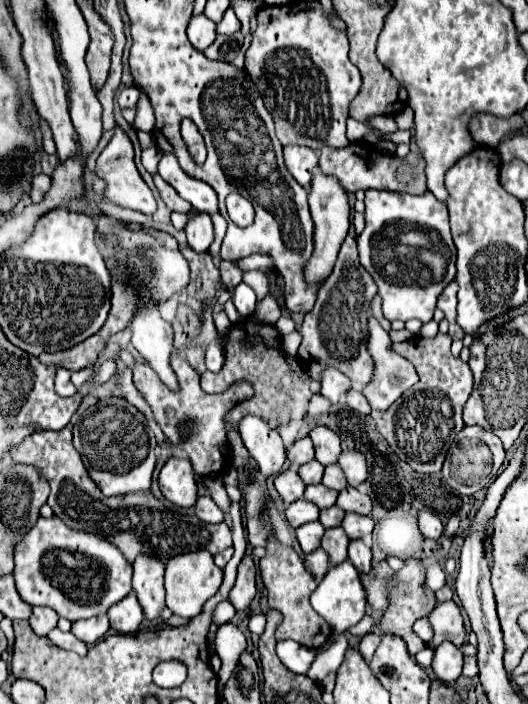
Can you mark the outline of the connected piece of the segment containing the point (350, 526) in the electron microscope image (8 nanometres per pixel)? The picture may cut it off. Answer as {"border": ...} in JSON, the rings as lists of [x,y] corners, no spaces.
{"border":[[[346,513],[342,527],[350,539],[362,539],[364,535],[370,535],[374,529],[374,521],[368,515],[358,515],[358,513]]]}

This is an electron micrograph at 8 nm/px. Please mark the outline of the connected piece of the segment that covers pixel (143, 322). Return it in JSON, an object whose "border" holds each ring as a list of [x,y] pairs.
{"border":[[[148,301],[140,309],[136,309],[130,329],[134,349],[150,363],[160,381],[176,391],[178,381],[172,367],[168,365],[172,353],[172,327],[160,317],[154,301]]]}

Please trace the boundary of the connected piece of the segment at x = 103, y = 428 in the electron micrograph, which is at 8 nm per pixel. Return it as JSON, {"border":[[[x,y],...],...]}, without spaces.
{"border":[[[122,397],[100,399],[74,423],[74,447],[82,455],[92,481],[104,495],[124,495],[150,489],[156,465],[156,439],[142,411]]]}

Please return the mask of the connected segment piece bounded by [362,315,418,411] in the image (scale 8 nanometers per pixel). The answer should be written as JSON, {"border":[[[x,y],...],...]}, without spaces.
{"border":[[[370,315],[370,339],[368,339],[368,351],[374,359],[374,377],[372,381],[364,387],[364,397],[368,399],[370,407],[376,409],[376,411],[386,411],[406,389],[410,389],[416,381],[418,381],[418,375],[416,375],[416,369],[410,365],[408,359],[400,357],[394,349],[392,349],[392,341],[390,341],[390,335],[378,325],[378,321]]]}

